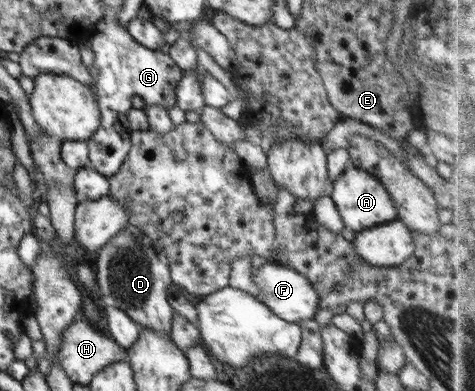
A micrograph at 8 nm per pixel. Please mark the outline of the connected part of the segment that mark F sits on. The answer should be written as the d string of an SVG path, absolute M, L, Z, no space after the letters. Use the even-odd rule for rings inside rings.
M277 262L265 263L259 268L253 268L253 282L260 288L259 298L277 317L283 318L287 323L301 323L315 319L320 310L320 299L310 280L292 268L279 265Z

